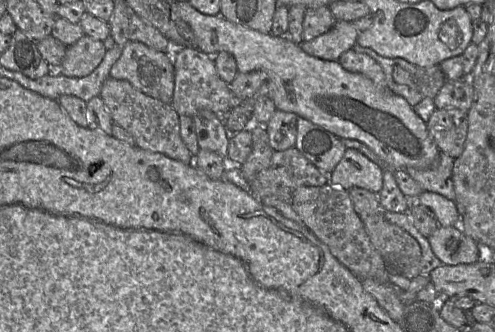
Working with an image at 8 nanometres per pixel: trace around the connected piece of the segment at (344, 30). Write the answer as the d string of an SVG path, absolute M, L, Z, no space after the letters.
M337 20L326 33L312 40L303 41L301 48L311 56L338 61L345 51L353 49L358 34L352 22Z

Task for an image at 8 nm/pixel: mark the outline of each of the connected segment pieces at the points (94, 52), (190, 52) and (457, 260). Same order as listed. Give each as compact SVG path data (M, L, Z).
M85 34L67 48L62 64L55 70L68 77L85 77L99 66L106 52L103 41Z
M183 46L172 52L175 87L171 106L180 116L192 117L200 110L225 115L237 103L237 98L218 74L213 56L192 46Z
M439 226L428 239L433 253L445 265L473 264L479 260L479 244L456 226Z

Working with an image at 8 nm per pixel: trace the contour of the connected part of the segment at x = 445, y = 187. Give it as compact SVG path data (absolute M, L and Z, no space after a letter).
M440 151L436 163L428 168L403 168L424 191L439 193L455 201L452 168L455 158Z

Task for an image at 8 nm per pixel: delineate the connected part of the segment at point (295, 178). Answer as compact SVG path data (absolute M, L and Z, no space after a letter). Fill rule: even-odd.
M293 147L273 152L270 166L252 180L251 193L260 199L275 195L280 187L289 187L294 191L300 186L323 186L328 182L328 174Z

